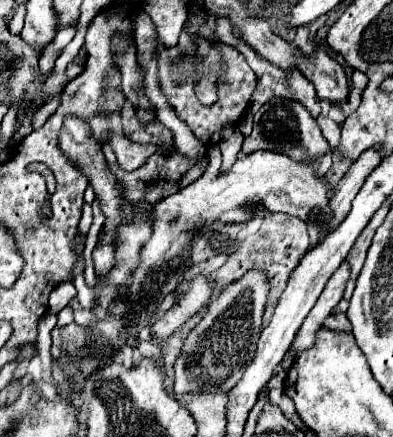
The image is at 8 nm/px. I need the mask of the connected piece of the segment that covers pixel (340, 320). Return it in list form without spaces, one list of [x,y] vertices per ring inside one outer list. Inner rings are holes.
[[[337,313],[337,315],[329,315],[325,319],[325,327],[333,329],[333,331],[341,331],[341,333],[349,333],[351,335],[351,323],[347,321],[345,313]]]

